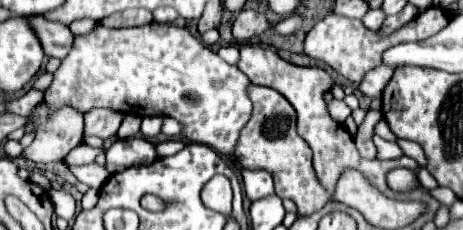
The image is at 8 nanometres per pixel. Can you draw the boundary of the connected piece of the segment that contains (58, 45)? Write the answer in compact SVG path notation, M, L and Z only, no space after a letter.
M32 16L28 20L36 26L36 34L40 34L40 44L44 46L46 56L62 60L72 50L74 36L72 36L68 26L64 26L60 22L58 24L56 22L48 22L44 16L40 16L40 18Z

